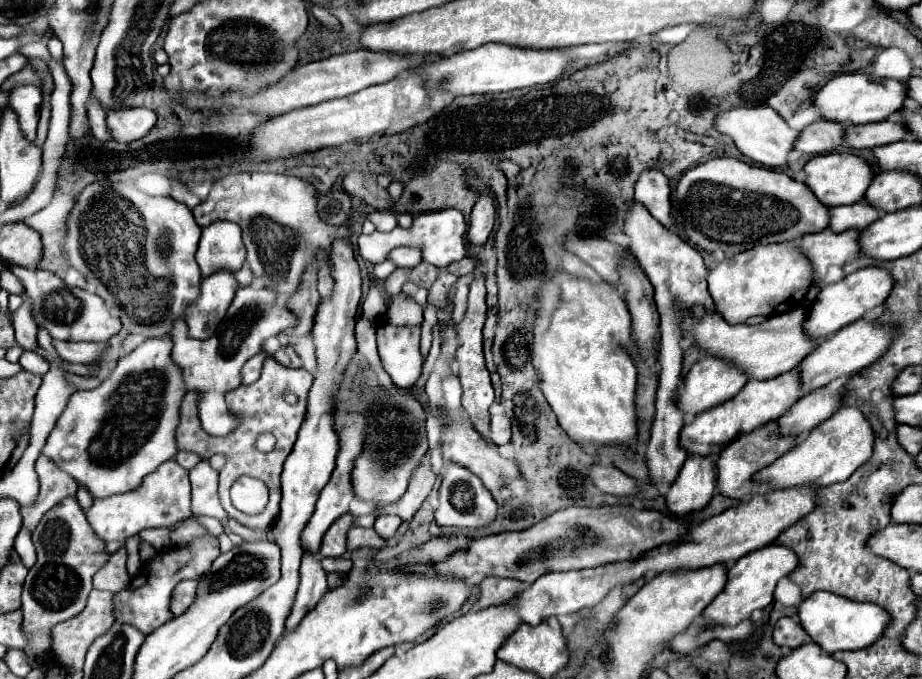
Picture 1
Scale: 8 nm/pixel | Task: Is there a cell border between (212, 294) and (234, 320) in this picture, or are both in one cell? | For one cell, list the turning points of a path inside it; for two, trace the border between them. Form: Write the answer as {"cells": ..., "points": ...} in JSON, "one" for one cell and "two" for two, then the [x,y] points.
{"cells":"two","points":[[184,317],[188,336],[193,339],[207,340],[217,331],[218,324],[226,315],[239,287]]}

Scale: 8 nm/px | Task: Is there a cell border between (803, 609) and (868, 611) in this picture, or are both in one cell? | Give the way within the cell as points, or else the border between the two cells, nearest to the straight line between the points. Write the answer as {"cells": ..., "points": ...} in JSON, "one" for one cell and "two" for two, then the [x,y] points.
{"cells":"one","points":[[836,614]]}

